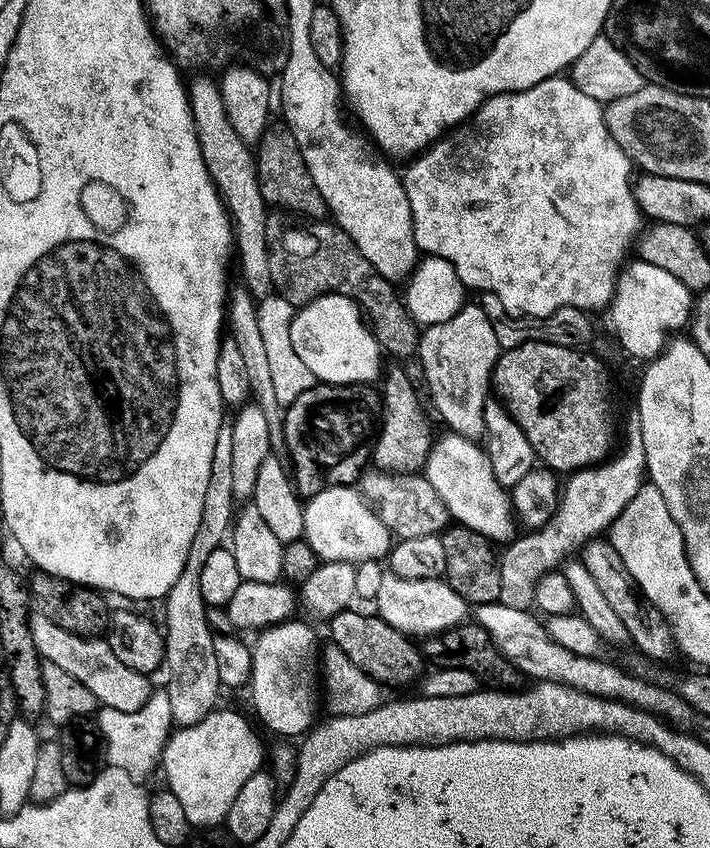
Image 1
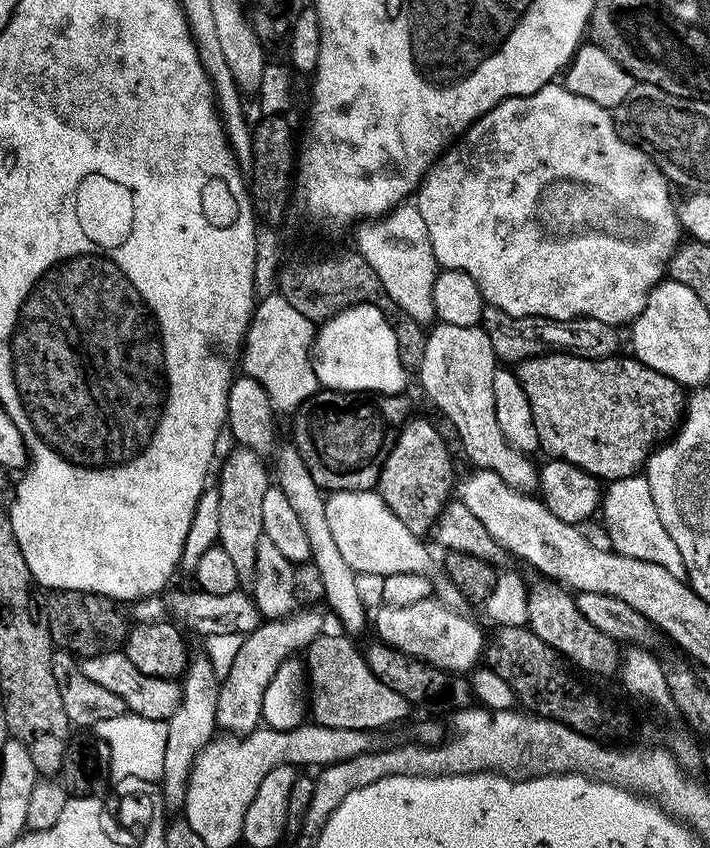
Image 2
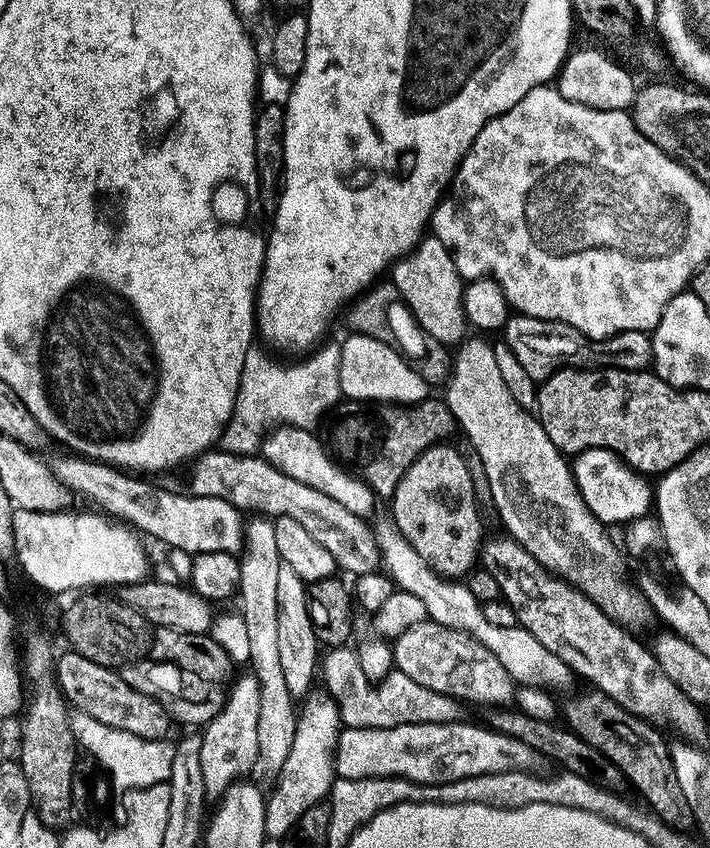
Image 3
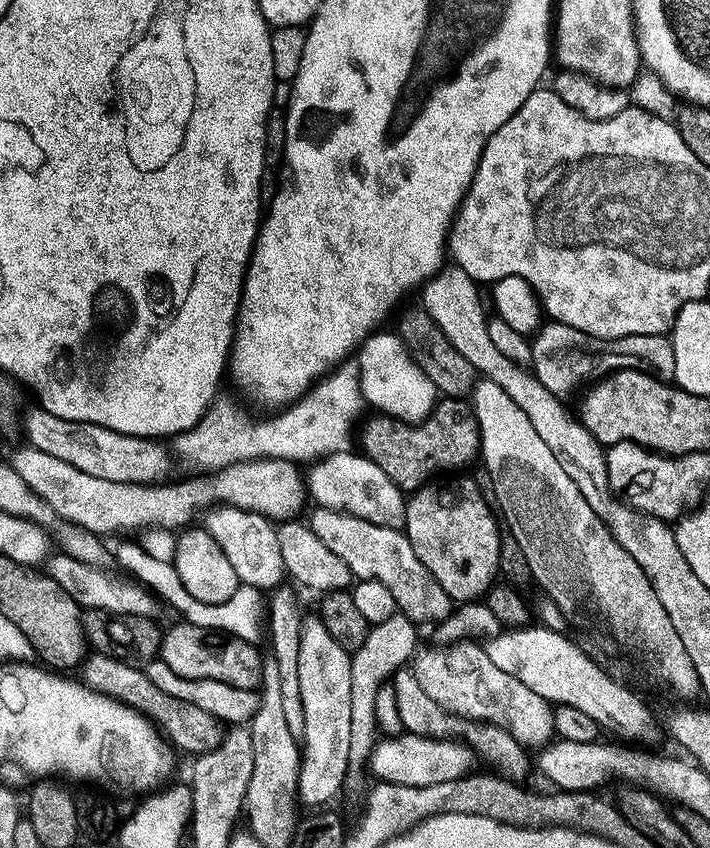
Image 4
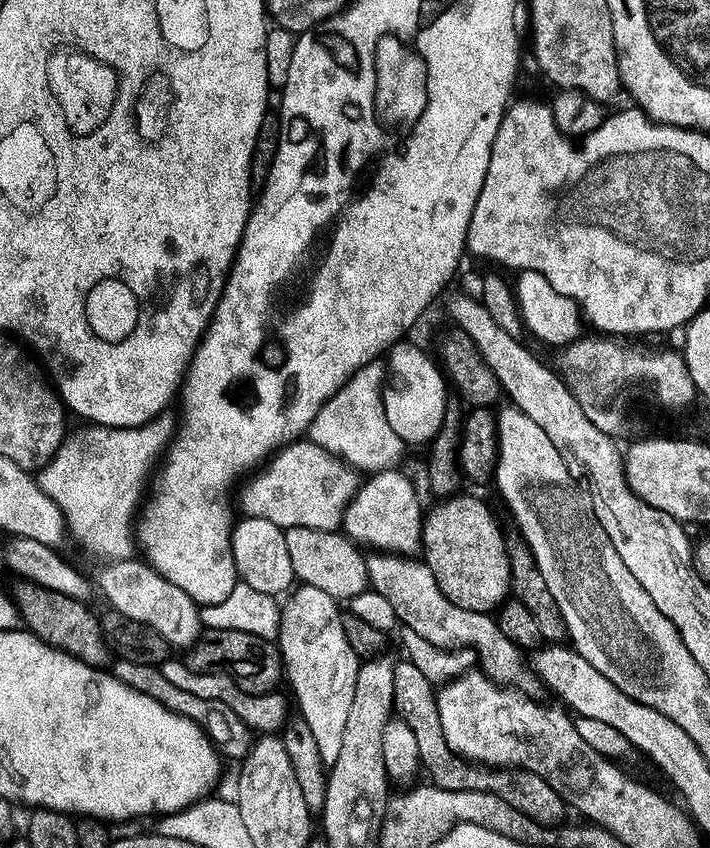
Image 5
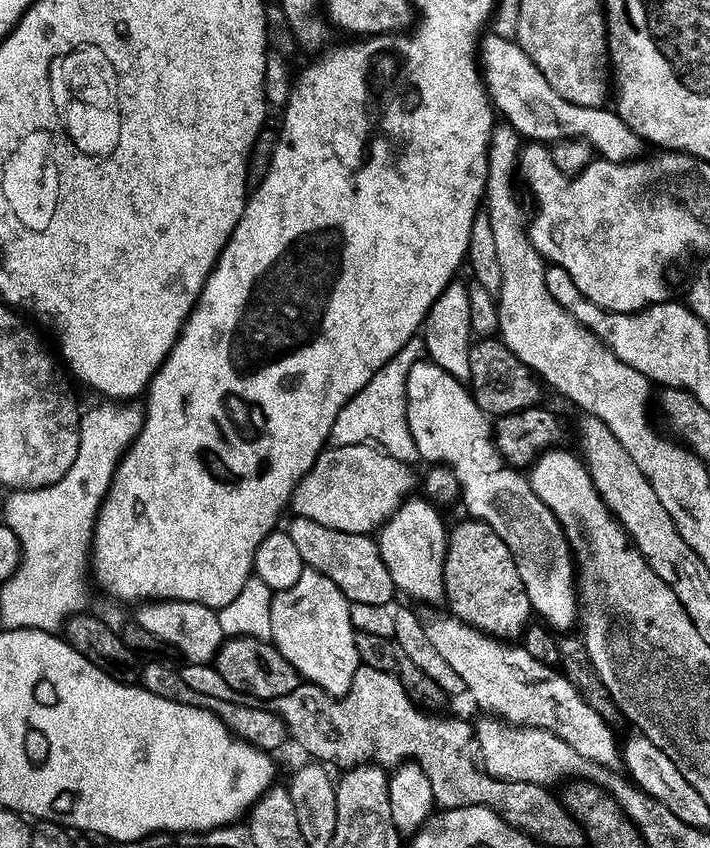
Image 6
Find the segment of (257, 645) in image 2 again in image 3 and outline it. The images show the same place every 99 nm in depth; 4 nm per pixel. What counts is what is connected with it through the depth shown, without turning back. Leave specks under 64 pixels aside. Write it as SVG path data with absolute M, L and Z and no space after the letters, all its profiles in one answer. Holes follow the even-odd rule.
M253 674L247 676L237 675L234 684L226 692L225 702L222 710L205 725L201 733L200 765L204 778L204 788L207 799L218 800L230 785L243 779L244 774L249 774L255 769L258 754L258 715L261 709L261 686Z

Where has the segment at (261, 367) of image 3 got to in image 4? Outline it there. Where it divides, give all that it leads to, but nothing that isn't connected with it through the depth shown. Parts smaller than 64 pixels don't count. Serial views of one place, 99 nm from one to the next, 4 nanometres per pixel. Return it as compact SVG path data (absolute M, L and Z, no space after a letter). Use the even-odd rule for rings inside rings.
M337 365L327 376L321 377L308 392L295 403L281 409L280 414L266 420L254 421L252 417L238 413L237 408L228 400L213 401L207 414L190 431L182 432L170 442L173 453L190 465L200 468L202 472L213 472L232 464L274 458L290 460L297 464L310 464L332 453L346 452L351 449L350 434L354 422L366 406L364 398L358 391L358 380L352 375L349 365Z

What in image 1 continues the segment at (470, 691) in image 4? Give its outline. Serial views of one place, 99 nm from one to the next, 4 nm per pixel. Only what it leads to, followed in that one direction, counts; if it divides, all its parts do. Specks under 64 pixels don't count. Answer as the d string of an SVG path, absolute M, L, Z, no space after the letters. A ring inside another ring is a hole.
M385 574L381 578L374 608L387 624L409 638L438 636L450 628L459 628L465 623L464 615L470 612L469 605L451 589L444 578L407 580L393 574Z

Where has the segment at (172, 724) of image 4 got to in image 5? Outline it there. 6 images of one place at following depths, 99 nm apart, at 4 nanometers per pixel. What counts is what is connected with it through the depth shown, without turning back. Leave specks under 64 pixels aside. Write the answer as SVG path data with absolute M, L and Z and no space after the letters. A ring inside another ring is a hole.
M117 659L111 665L110 672L126 686L130 686L134 690L154 698L154 702L166 706L166 710L170 710L182 718L193 720L212 739L221 757L228 759L229 756L230 759L240 762L252 751L253 741L251 739L248 741L250 729L246 722L242 722L242 718L238 718L238 714L234 714L234 710L230 710L230 706L222 706L222 702L198 698L194 694L190 694L190 690L182 690L180 687L174 686L174 682L169 682L160 672L159 667L150 664L132 664L128 660Z

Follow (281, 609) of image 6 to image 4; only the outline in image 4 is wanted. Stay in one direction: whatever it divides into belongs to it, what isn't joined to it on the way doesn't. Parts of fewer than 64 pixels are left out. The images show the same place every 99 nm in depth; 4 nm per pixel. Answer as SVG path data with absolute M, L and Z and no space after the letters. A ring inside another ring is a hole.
M320 618L303 625L298 675L305 715L298 793L301 805L327 805L324 803L334 799L340 787L345 787L350 758L351 662L350 653L331 636Z

